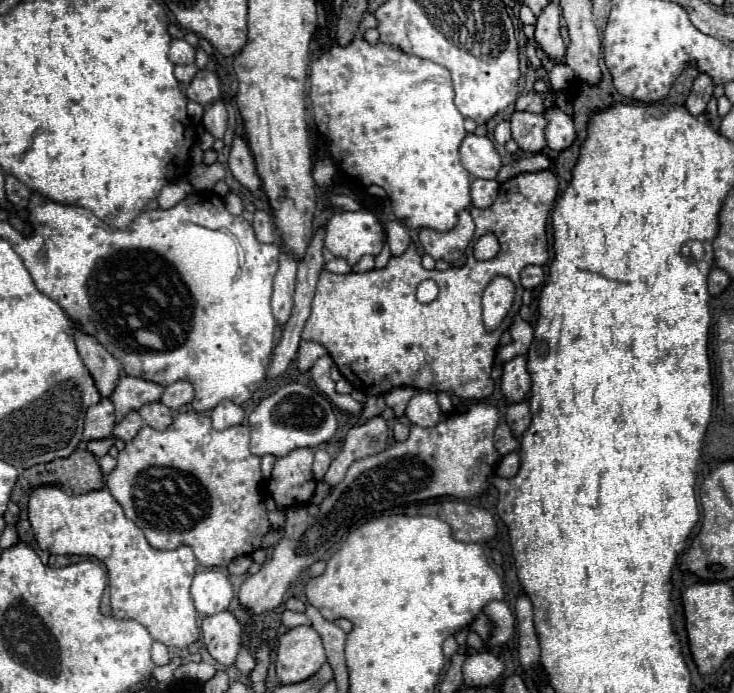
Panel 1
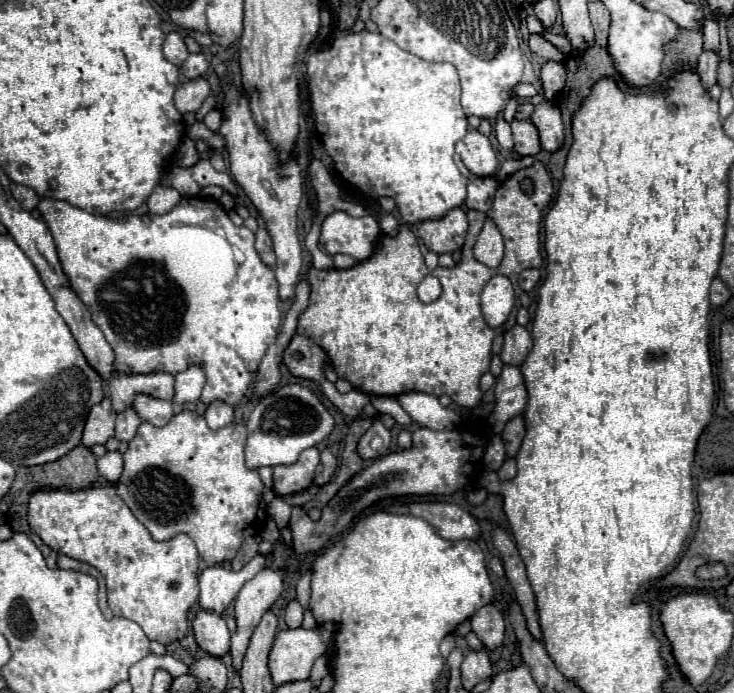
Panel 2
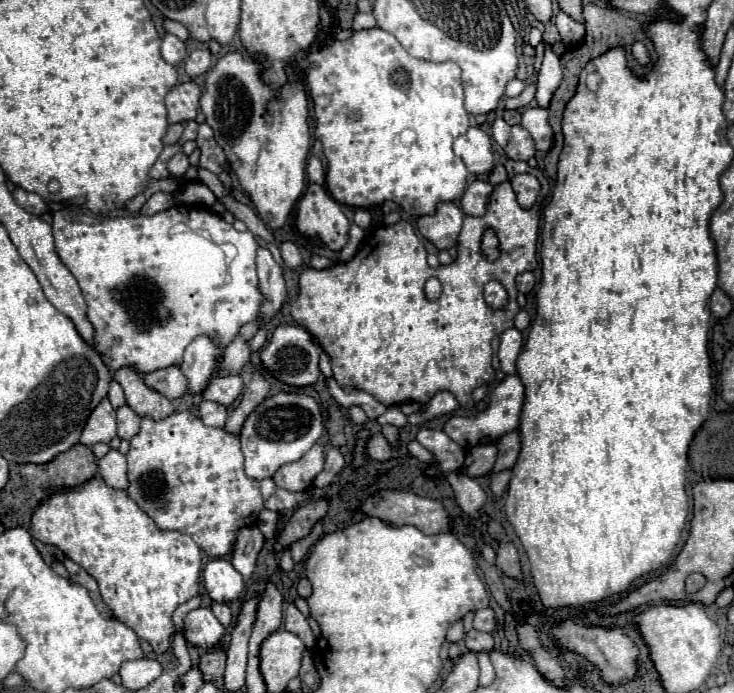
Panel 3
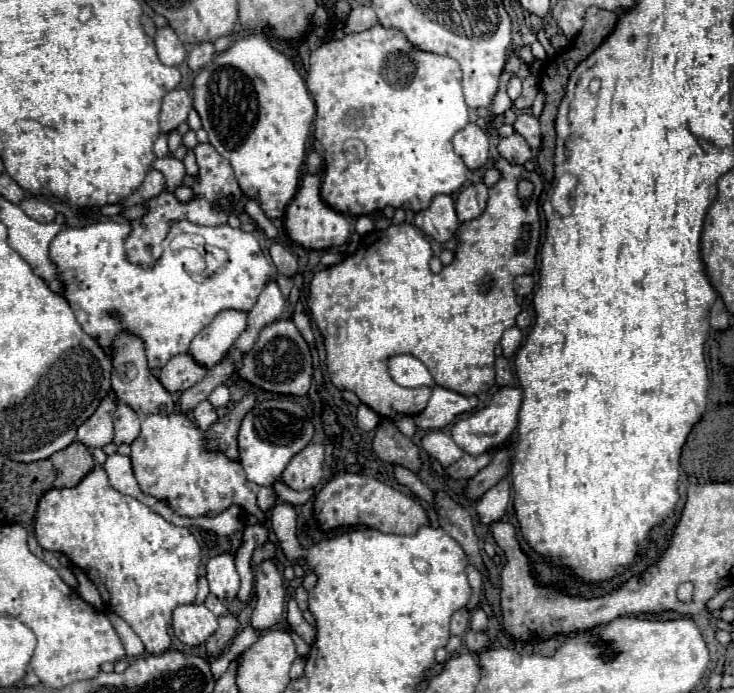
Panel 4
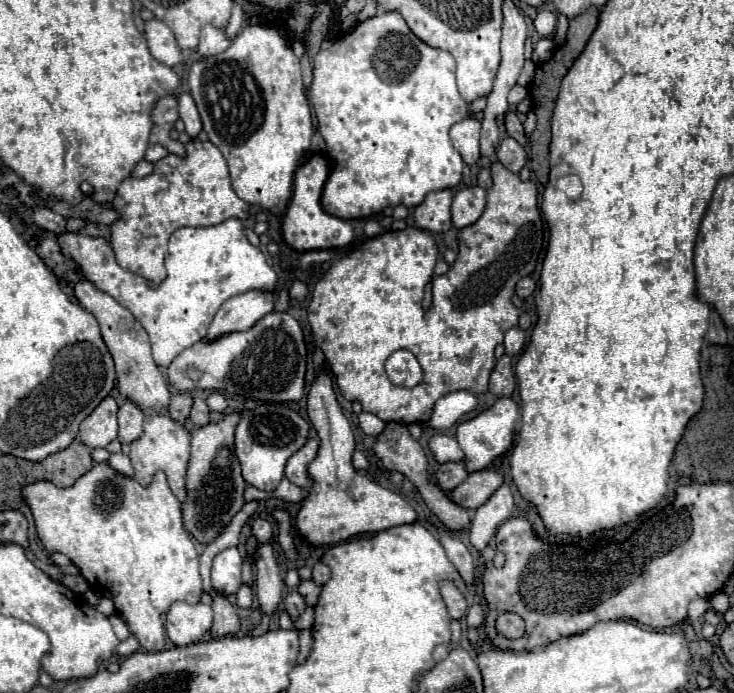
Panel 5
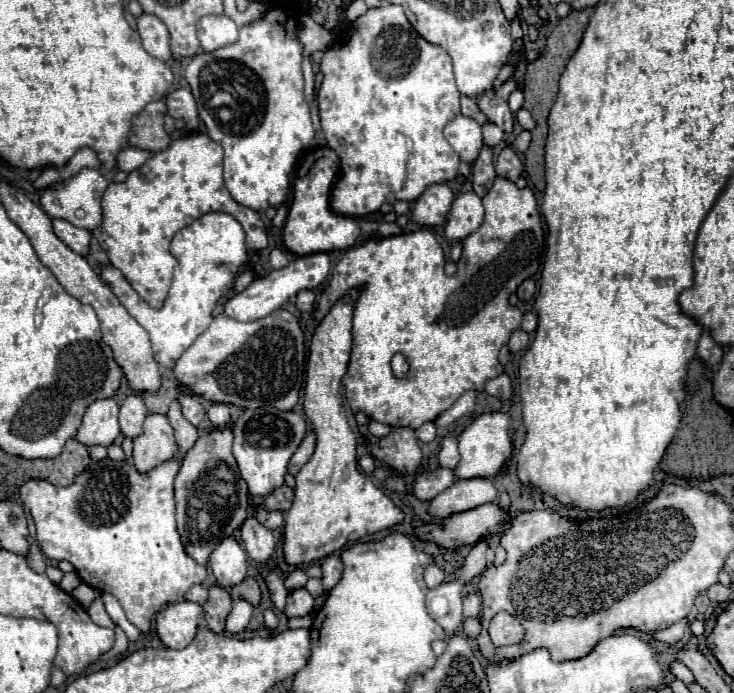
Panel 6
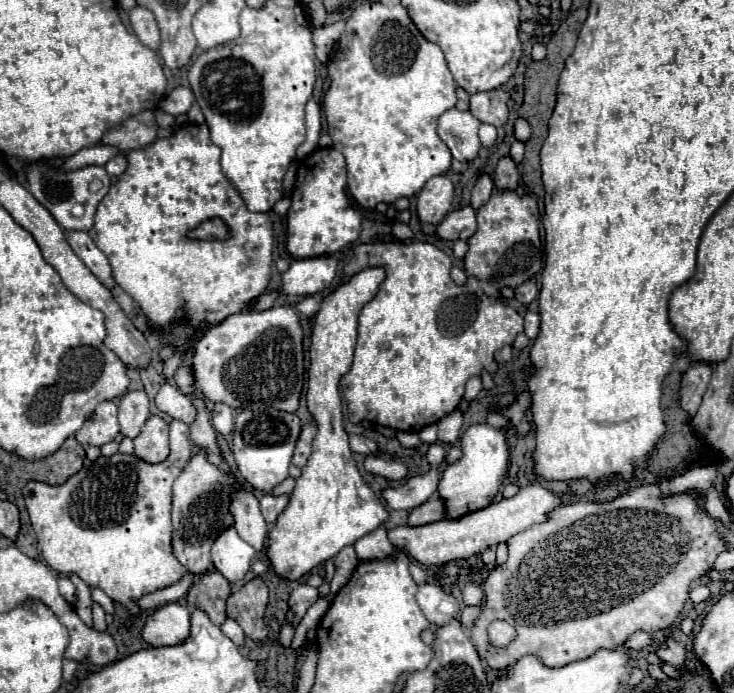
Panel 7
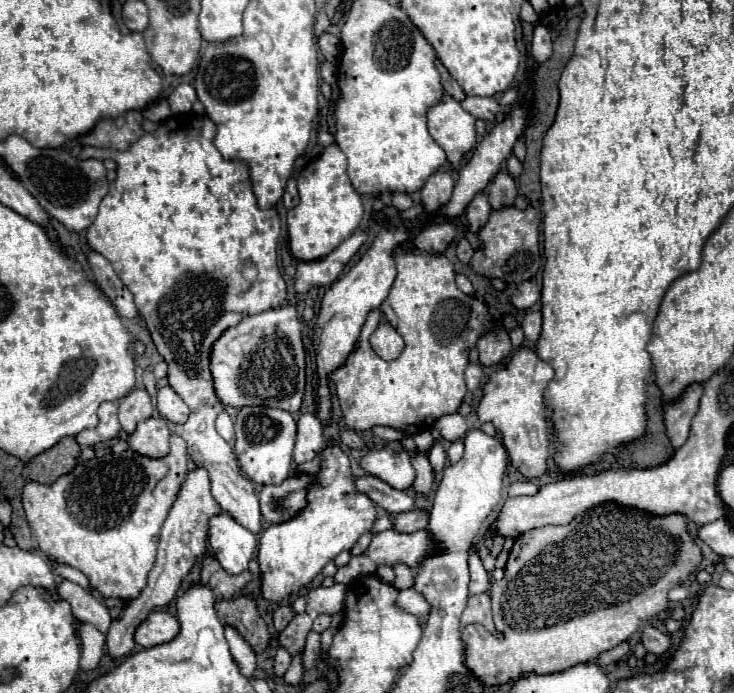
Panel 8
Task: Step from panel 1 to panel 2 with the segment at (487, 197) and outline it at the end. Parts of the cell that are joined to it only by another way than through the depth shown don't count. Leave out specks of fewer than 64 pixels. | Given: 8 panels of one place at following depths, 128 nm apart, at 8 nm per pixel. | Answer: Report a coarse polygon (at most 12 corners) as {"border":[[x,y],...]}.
{"border":[[474,178],[468,184],[466,206],[488,212],[498,182]]}

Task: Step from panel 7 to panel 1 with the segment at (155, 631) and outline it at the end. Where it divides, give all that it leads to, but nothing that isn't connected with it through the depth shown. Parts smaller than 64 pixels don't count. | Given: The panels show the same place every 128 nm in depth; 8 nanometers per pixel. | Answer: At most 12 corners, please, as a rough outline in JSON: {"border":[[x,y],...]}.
{"border":[[230,612],[202,620],[206,650],[224,668],[240,648],[240,622]]}

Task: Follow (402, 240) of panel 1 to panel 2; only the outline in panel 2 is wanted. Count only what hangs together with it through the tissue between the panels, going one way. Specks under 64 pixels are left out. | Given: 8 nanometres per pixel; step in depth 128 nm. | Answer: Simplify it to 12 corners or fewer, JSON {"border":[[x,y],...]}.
{"border":[[392,214],[380,218],[384,234],[394,236],[398,232],[398,220]]}

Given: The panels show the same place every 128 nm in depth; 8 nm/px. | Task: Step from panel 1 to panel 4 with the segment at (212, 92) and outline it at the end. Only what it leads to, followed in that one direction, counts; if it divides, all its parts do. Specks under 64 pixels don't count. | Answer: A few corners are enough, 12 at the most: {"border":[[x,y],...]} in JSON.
{"border":[[172,90],[162,100],[160,132],[172,132],[192,108],[186,90]]}

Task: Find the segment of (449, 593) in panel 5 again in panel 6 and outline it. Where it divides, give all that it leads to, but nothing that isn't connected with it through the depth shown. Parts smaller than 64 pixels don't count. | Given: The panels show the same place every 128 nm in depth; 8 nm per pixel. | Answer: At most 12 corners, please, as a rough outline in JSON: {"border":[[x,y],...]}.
{"border":[[430,564],[424,572],[428,588],[444,582],[444,572]]}

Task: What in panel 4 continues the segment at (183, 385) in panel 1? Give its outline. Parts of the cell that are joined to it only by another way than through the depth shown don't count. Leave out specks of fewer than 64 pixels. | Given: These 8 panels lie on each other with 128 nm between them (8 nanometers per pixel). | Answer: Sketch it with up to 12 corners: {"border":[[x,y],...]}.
{"border":[[222,310],[192,340],[198,364],[218,364],[248,326],[246,310]]}

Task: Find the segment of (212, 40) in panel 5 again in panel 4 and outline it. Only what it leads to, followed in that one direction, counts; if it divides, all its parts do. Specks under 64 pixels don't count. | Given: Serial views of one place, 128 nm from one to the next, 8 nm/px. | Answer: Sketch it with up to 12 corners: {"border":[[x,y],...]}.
{"border":[[200,42],[188,56],[188,66],[200,70],[216,56],[212,42]]}

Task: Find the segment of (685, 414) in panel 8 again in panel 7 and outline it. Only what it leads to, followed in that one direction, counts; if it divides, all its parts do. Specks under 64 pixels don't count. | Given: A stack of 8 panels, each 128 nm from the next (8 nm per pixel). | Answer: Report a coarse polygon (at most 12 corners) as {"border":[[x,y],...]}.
{"border":[[692,364],[682,376],[680,408],[688,420],[700,408],[710,366]]}

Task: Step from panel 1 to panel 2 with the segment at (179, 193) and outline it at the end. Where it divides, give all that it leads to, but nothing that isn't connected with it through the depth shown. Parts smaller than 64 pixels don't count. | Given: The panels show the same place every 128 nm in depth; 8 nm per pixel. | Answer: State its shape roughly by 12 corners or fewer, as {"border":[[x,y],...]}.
{"border":[[156,186],[146,200],[150,214],[164,214],[182,196],[174,188]]}

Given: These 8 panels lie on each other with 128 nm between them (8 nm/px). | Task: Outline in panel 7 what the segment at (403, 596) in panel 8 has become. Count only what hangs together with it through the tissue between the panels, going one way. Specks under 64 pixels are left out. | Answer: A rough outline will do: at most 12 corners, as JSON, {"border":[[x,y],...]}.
{"border":[[438,584],[418,586],[416,602],[434,626],[460,610],[456,598]]}

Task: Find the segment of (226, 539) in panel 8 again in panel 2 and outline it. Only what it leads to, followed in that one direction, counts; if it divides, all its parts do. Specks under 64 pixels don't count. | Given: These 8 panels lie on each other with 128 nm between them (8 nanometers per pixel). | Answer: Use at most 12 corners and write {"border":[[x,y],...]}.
{"border":[[258,554],[240,572],[208,566],[200,574],[200,606],[224,612],[266,564]]}

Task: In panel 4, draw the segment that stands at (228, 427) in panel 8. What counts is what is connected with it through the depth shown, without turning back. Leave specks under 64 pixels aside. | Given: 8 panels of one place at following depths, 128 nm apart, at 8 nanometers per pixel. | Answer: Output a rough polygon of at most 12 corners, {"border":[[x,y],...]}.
{"border":[[218,386],[208,396],[214,408],[226,406],[230,392],[226,386]]}

